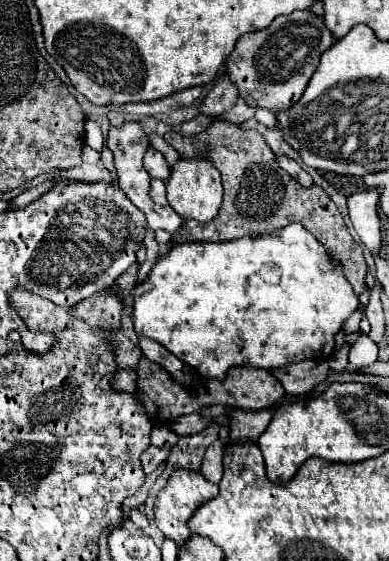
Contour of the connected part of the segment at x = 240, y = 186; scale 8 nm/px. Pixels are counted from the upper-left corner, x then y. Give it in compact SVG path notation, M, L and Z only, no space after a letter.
M211 117L211 125L193 137L185 137L177 131L169 131L163 139L185 159L207 157L211 165L217 165L221 179L227 181L225 195L217 217L209 223L187 221L185 227L173 235L173 243L223 243L231 239L239 239L245 235L265 235L285 227L287 223L301 223L321 245L327 247L331 259L339 261L345 279L351 283L355 295L365 291L365 275L367 263L363 259L363 249L349 235L341 213L335 203L325 195L325 191L317 185L311 189L303 189L295 179L291 179L279 165L277 157L265 143L265 139L255 129L241 129L237 123L231 123L223 117Z

